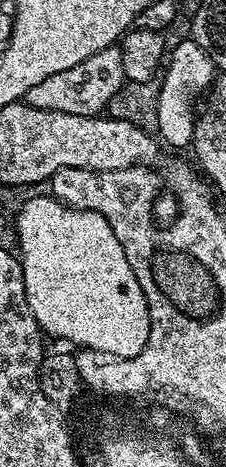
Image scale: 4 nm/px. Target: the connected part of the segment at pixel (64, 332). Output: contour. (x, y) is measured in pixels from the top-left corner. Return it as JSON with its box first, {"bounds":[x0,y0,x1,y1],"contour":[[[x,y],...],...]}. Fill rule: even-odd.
{"bounds":[17,194,149,360],"contour":[[[52,194],[33,196],[17,212],[17,244],[21,247],[19,259],[27,306],[42,333],[50,332],[69,344],[78,344],[78,349],[105,352],[119,360],[138,356],[143,346],[147,346],[149,307],[143,286],[139,286],[135,270],[131,270],[131,262],[123,254],[123,246],[103,214],[68,208]]]}

